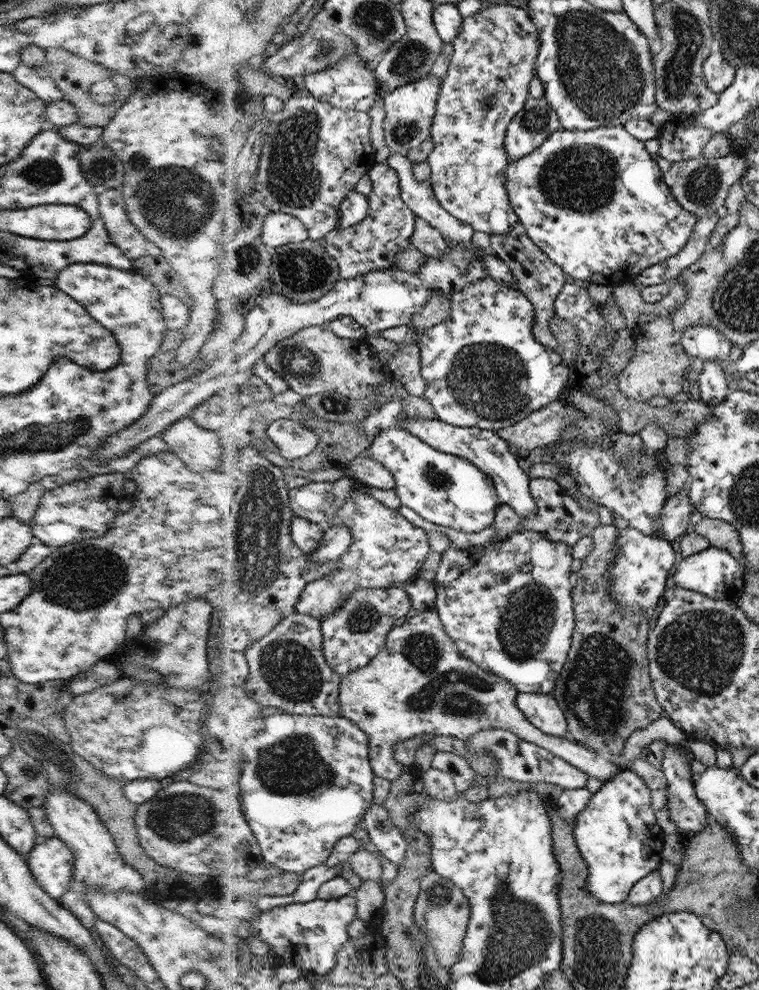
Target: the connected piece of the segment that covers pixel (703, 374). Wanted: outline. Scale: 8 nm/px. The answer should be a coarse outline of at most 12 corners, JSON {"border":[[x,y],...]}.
{"border":[[717,360],[699,364],[701,400],[720,404],[730,393]]}

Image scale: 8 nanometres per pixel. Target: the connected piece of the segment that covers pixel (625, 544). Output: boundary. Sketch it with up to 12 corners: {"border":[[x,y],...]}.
{"border":[[620,529],[610,589],[653,612],[676,558],[670,543]]}

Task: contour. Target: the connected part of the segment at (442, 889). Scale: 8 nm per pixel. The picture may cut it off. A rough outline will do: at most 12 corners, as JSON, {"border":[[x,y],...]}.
{"border":[[424,877],[417,925],[448,968],[460,962],[471,916],[463,888]]}

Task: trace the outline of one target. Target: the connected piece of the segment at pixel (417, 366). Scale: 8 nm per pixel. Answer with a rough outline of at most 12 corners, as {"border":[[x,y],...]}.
{"border":[[403,343],[389,360],[389,373],[414,396],[425,396],[418,343]]}

